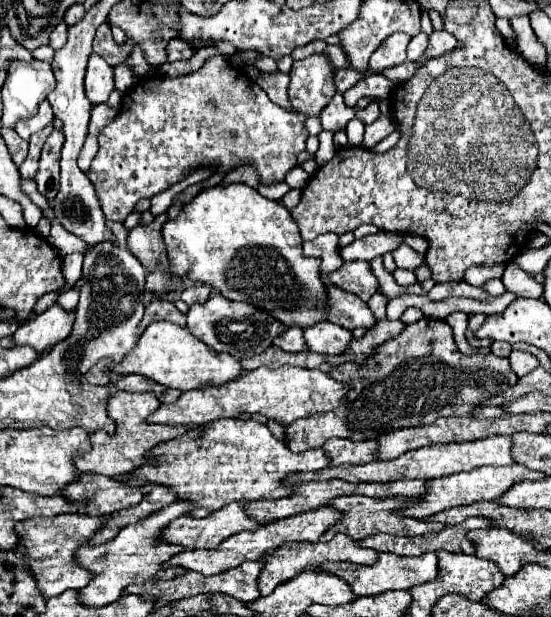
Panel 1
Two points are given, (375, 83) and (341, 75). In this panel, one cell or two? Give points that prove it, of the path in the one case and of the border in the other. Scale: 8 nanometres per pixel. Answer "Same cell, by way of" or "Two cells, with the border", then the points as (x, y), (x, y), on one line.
Two cells, with the border (343, 93), (346, 92), (346, 90), (352, 88), (352, 86), (355, 86), (358, 82), (360, 82), (360, 80), (363, 80), (368, 74)

